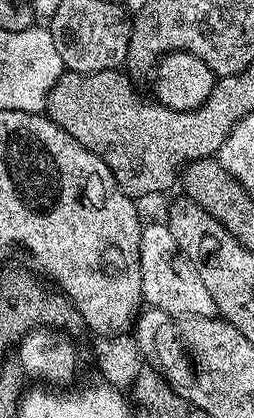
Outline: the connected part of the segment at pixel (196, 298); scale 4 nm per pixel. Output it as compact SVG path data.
M146 224L141 230L139 243L139 261L141 262L141 296L146 306L162 314L177 313L191 317L218 316L217 304L211 297L211 291L203 283L198 266L181 256L168 224Z

